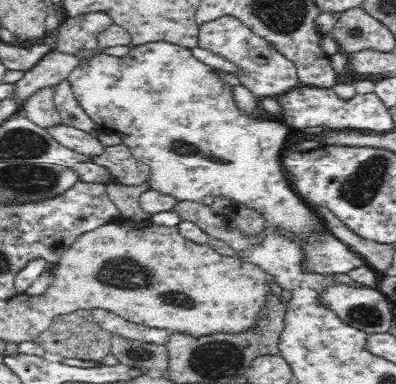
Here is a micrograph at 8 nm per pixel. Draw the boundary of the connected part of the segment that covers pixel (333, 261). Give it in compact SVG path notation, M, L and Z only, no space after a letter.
M321 235L306 244L307 271L313 273L346 274L367 265L365 258L341 240L331 235Z

